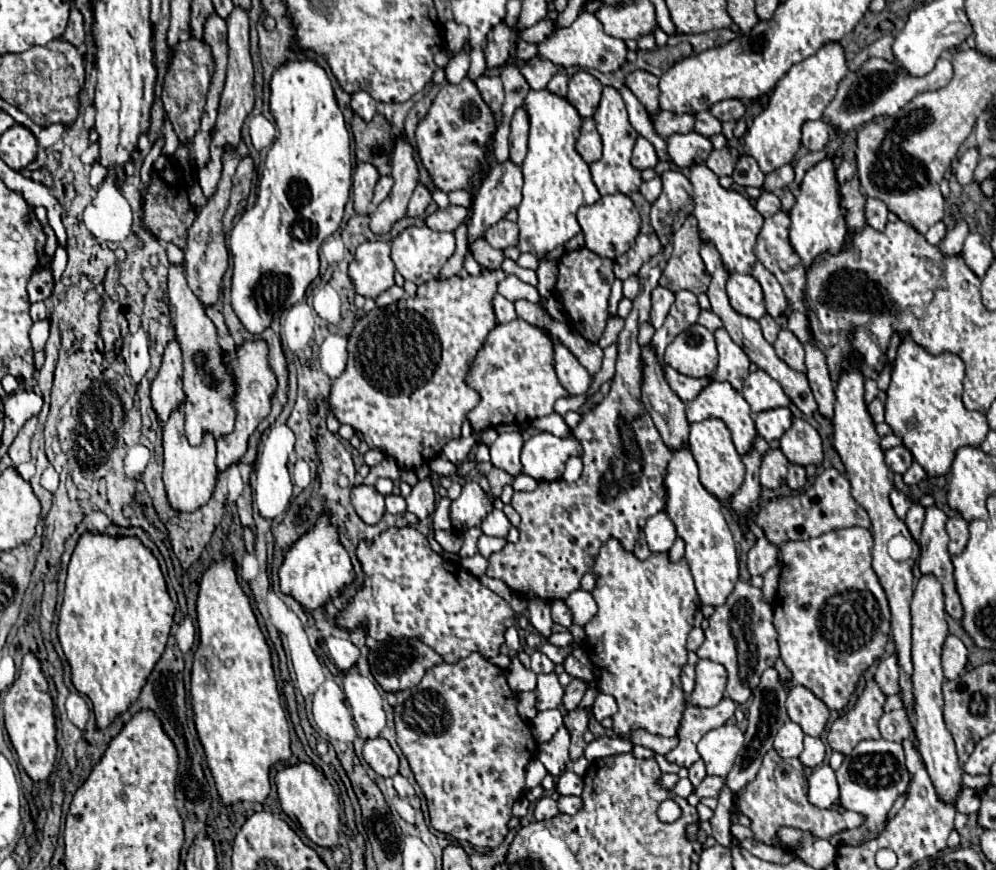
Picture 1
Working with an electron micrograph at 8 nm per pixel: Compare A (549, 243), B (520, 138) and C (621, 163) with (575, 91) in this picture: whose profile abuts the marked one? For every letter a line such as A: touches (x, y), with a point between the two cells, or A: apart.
A: touches (574, 107)
B: apart
C: touches (599, 101)

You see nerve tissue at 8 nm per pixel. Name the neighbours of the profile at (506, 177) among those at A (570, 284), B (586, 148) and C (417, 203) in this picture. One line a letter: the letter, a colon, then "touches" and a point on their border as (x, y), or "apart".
A: apart
B: apart
C: apart

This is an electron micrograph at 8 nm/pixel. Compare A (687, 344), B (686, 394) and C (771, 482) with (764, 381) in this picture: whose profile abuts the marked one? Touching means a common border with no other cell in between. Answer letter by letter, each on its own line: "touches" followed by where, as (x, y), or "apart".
A: apart
B: apart
C: apart

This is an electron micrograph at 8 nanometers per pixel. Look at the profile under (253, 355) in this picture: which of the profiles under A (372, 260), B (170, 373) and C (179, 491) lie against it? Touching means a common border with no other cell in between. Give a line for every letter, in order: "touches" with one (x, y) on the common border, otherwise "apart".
A: apart
B: apart
C: touches (216, 456)

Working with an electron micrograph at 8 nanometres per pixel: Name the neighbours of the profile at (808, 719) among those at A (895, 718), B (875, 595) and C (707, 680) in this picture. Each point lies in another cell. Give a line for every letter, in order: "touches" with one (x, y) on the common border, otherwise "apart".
A: apart
B: touches (813, 693)
C: apart

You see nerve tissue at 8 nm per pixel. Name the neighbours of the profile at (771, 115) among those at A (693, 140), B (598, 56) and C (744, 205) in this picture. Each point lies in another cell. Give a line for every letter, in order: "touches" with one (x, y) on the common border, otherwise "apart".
A: apart
B: apart
C: apart

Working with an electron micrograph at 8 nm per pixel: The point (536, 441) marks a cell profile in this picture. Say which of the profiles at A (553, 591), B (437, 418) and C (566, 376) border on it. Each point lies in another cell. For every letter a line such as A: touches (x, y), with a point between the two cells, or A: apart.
A: touches (579, 442)
B: apart
C: apart

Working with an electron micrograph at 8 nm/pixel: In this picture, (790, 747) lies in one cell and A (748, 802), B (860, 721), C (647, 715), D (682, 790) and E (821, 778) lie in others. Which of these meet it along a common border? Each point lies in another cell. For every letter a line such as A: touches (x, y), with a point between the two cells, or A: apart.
A: touches (783, 757)
B: apart
C: apart
D: apart
E: apart

